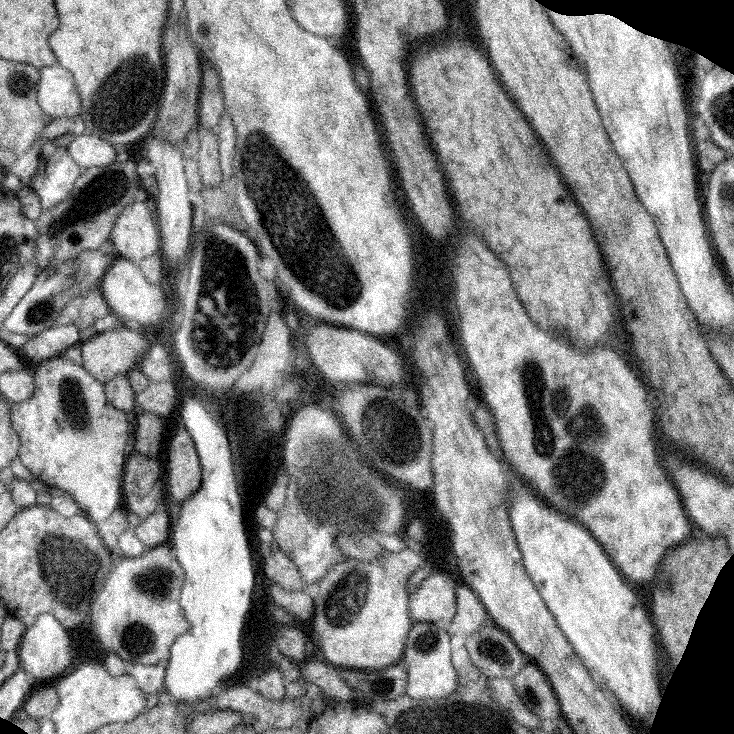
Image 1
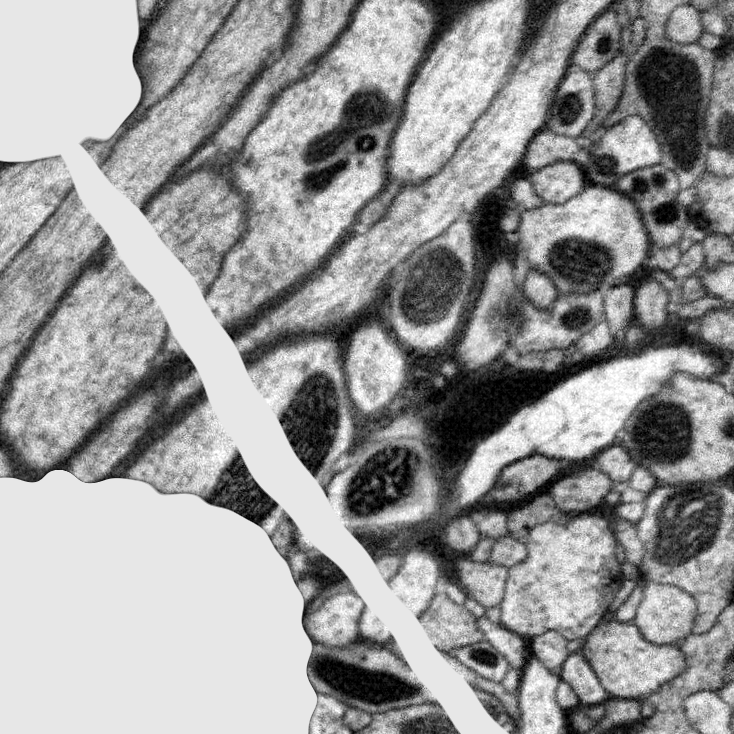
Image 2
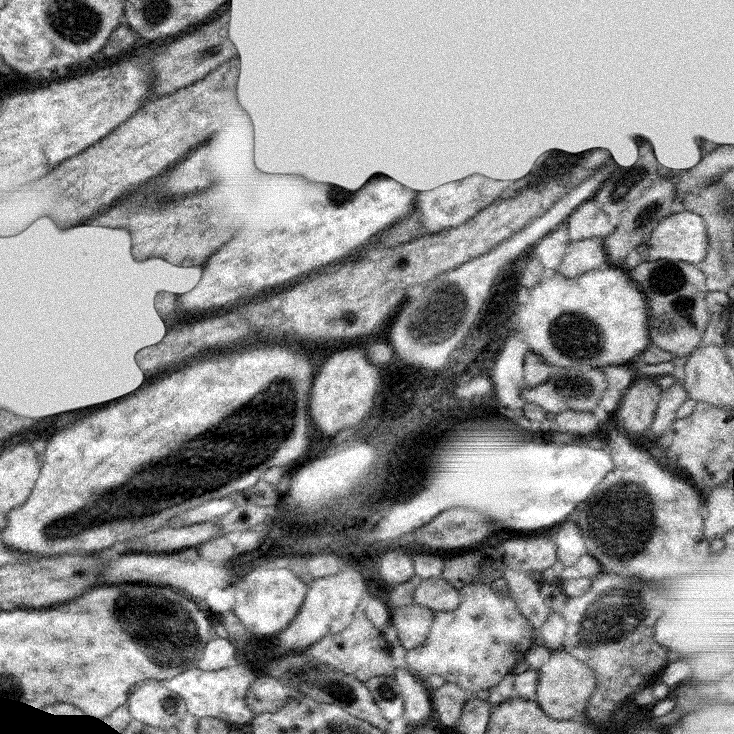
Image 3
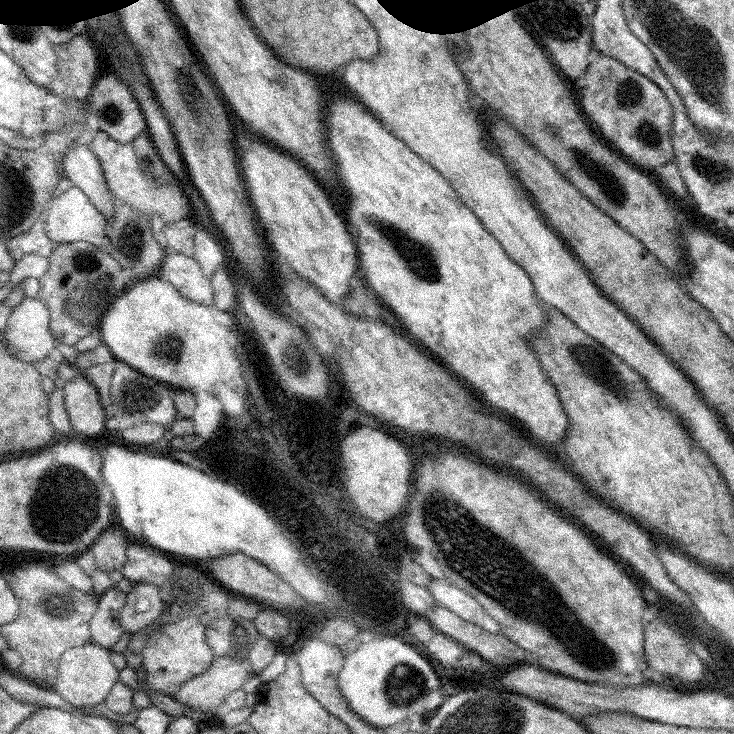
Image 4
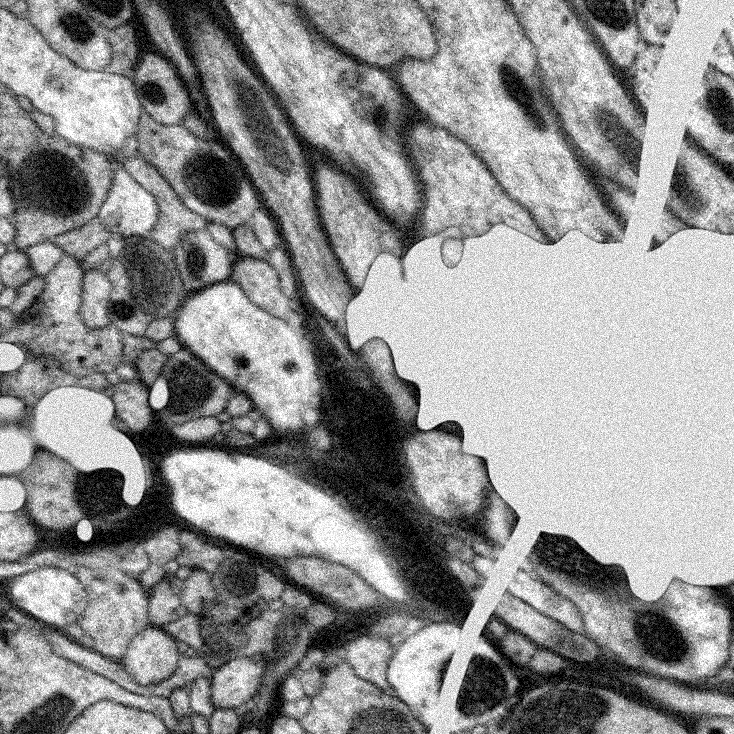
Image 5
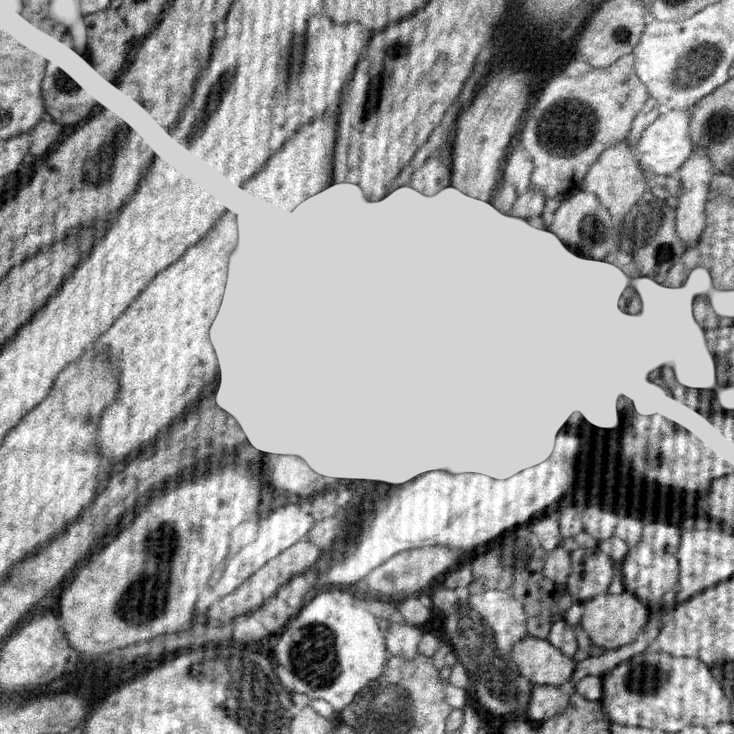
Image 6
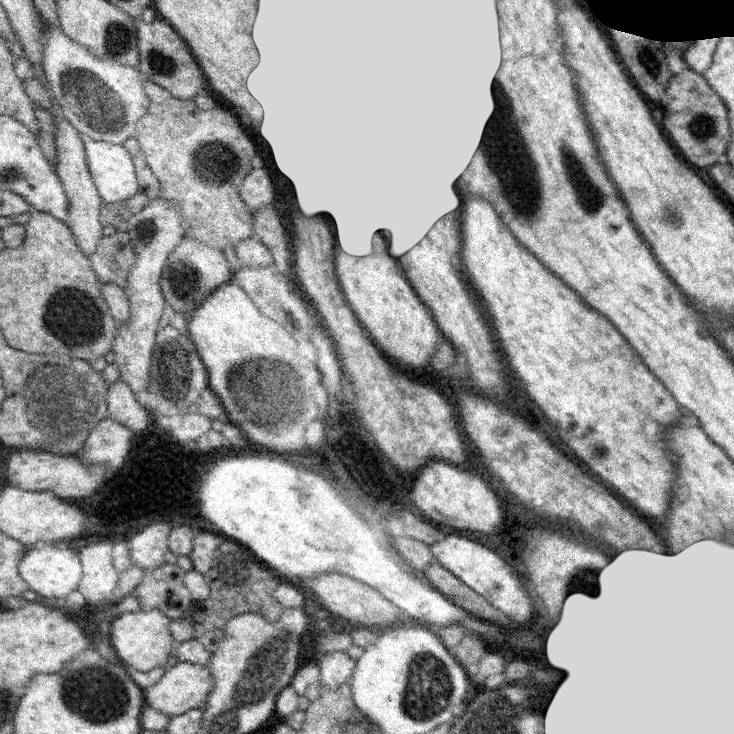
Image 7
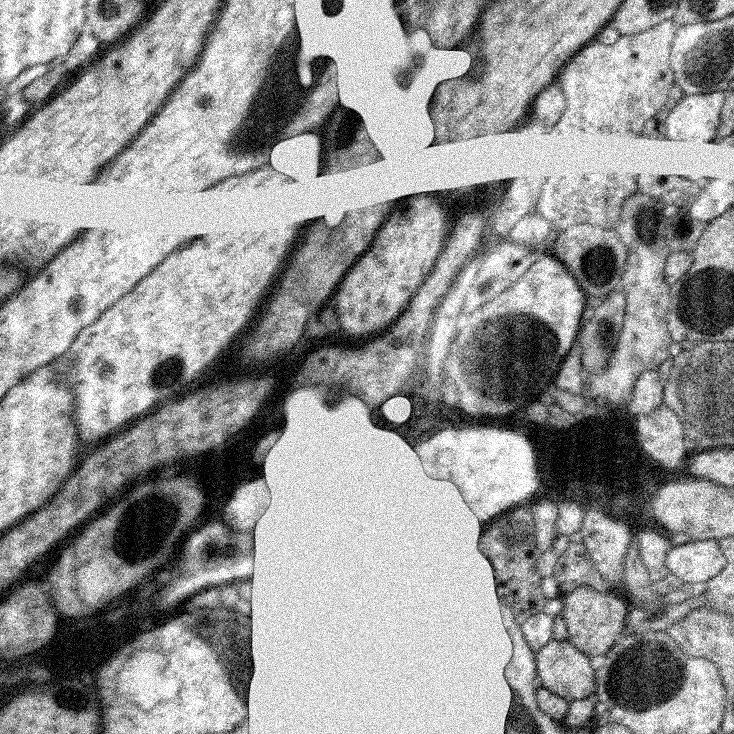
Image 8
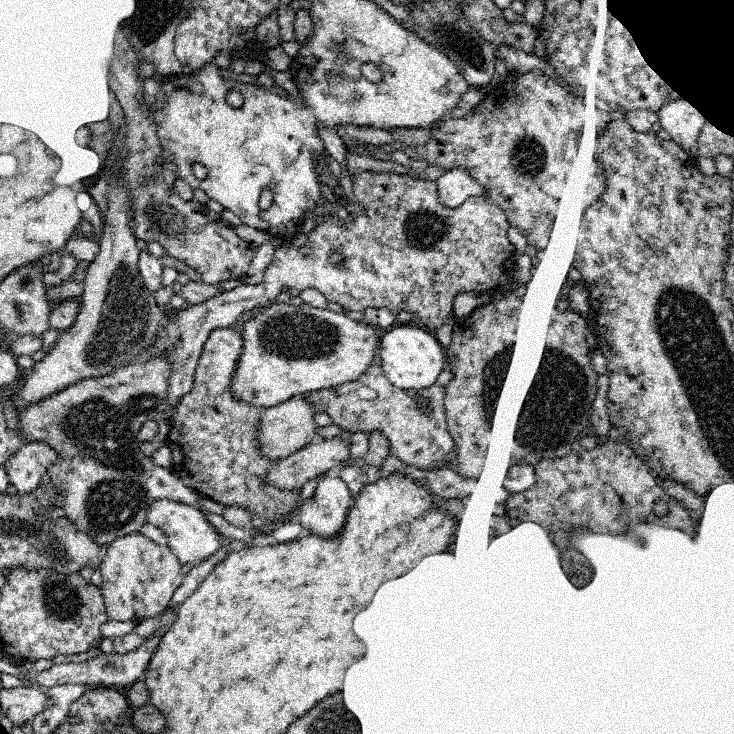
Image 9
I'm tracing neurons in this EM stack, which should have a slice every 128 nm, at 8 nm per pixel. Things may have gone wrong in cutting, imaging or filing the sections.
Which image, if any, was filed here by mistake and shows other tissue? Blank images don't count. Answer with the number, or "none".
9

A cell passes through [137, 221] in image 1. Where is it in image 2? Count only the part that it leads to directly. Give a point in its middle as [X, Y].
[338, 623]

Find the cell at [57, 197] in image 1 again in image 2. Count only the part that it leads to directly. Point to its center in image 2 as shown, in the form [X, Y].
[318, 724]

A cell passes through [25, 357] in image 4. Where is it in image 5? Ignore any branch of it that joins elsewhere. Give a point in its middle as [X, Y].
[96, 290]

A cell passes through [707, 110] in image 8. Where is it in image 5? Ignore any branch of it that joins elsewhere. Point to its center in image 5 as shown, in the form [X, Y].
[129, 210]

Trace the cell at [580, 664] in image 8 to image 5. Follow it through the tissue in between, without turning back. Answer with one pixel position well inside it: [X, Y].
[235, 683]

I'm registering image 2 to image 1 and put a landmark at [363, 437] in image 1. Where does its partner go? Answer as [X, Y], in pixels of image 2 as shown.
[447, 304]

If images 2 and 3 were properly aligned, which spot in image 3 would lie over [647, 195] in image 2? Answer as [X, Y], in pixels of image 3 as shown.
[674, 288]

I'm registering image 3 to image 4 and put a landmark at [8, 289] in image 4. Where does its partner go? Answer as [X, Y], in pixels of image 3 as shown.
[733, 326]

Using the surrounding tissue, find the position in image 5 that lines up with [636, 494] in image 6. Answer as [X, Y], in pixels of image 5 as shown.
[125, 527]

